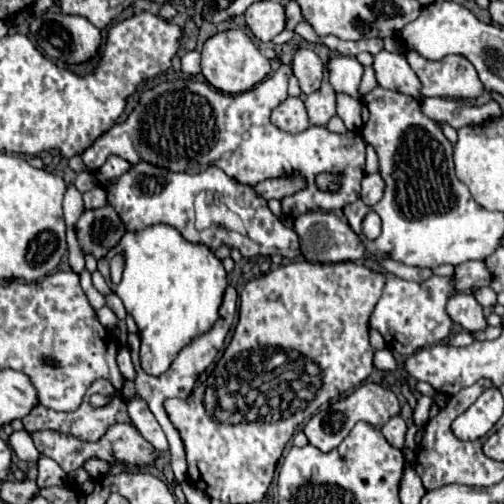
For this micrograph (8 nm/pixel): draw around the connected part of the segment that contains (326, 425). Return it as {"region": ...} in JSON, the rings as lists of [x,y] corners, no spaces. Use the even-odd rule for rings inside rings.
{"region":[[[364,382],[350,396],[346,396],[342,400],[336,400],[326,410],[312,416],[308,420],[308,424],[304,426],[304,434],[306,434],[306,438],[310,440],[312,446],[320,448],[322,452],[328,452],[328,450],[336,448],[348,436],[348,432],[354,428],[356,422],[368,422],[370,426],[380,430],[396,414],[400,414],[400,404],[398,404],[396,394],[388,386],[374,384],[374,382]]]}

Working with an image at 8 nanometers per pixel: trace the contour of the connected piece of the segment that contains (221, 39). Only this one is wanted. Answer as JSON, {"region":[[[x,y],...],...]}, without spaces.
{"region":[[[226,30],[210,36],[202,48],[202,74],[218,90],[226,94],[238,94],[254,88],[270,72],[270,60],[258,50],[258,46],[242,30]]]}

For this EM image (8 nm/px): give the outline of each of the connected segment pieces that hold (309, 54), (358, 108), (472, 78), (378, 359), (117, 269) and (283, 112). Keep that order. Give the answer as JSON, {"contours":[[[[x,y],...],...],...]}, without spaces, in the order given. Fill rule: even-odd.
{"contours":[[[[310,48],[296,50],[294,60],[292,60],[292,70],[304,94],[312,94],[320,88],[322,78],[324,78],[324,62],[314,50]]],[[[338,93],[336,95],[336,114],[344,120],[346,128],[352,132],[360,132],[362,122],[362,102],[348,96],[348,94]]],[[[408,52],[408,64],[422,82],[422,96],[440,96],[456,100],[474,100],[484,92],[484,86],[474,66],[464,56],[446,56],[438,62],[422,60],[416,52]]],[[[387,347],[375,351],[373,364],[374,368],[378,368],[378,370],[382,370],[382,372],[394,372],[394,370],[398,368],[393,352]]],[[[118,254],[118,256],[114,256],[112,262],[110,262],[110,272],[112,272],[112,282],[114,282],[114,284],[118,284],[118,280],[122,278],[122,270],[124,270],[124,256]]],[[[288,96],[278,108],[272,110],[272,122],[286,132],[304,132],[310,122],[308,122],[308,114],[304,108],[304,102],[300,98],[292,98]]]]}

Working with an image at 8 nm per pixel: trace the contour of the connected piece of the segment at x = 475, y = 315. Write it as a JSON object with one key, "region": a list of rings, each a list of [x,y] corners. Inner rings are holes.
{"region":[[[468,294],[452,296],[446,304],[446,312],[456,324],[460,324],[468,332],[486,328],[486,318],[484,318],[482,306],[476,302],[474,296],[468,296]]]}

